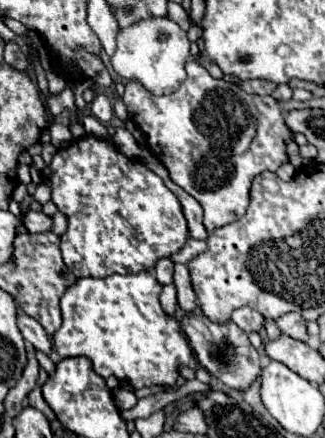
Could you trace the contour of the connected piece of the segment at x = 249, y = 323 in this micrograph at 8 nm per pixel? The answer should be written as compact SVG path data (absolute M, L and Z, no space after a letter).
M243 306L243 308L237 308L233 314L231 314L231 320L243 328L247 334L249 332L257 332L265 322L263 322L263 316L257 312L257 310L251 310L249 306Z

